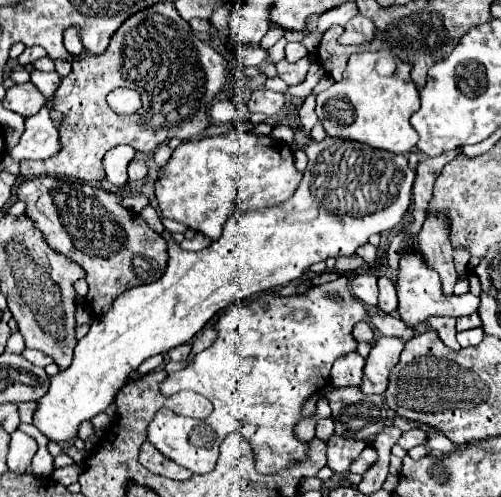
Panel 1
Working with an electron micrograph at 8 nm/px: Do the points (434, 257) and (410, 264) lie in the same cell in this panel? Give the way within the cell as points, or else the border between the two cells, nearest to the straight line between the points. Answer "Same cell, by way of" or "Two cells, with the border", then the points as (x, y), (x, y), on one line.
Two cells, with the border (417, 250), (418, 254), (423, 258), (425, 265), (439, 274), (443, 295), (451, 296), (454, 294)

